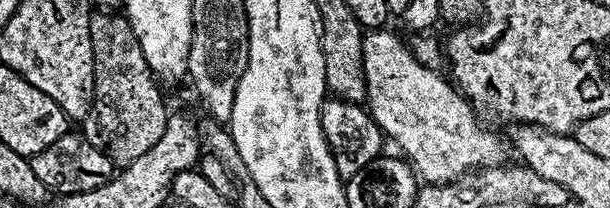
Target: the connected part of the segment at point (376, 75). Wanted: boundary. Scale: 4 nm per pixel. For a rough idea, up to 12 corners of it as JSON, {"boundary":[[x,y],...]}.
{"boundary":[[388,30],[366,106],[425,184],[505,162],[503,141]]}

